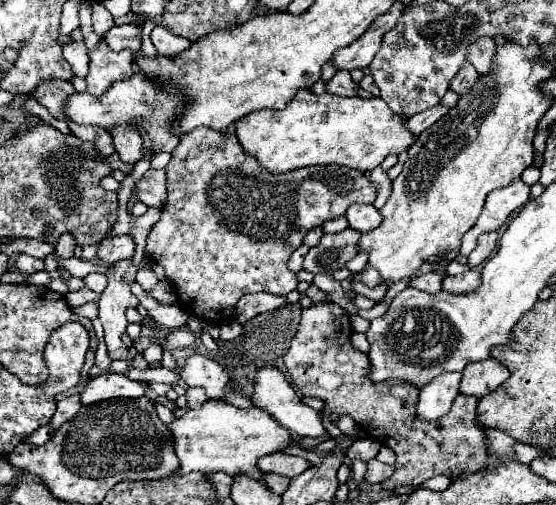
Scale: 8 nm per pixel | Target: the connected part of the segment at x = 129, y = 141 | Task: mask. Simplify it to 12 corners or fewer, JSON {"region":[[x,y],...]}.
{"region":[[130,126],[112,130],[116,152],[124,164],[144,158],[142,138]]}

